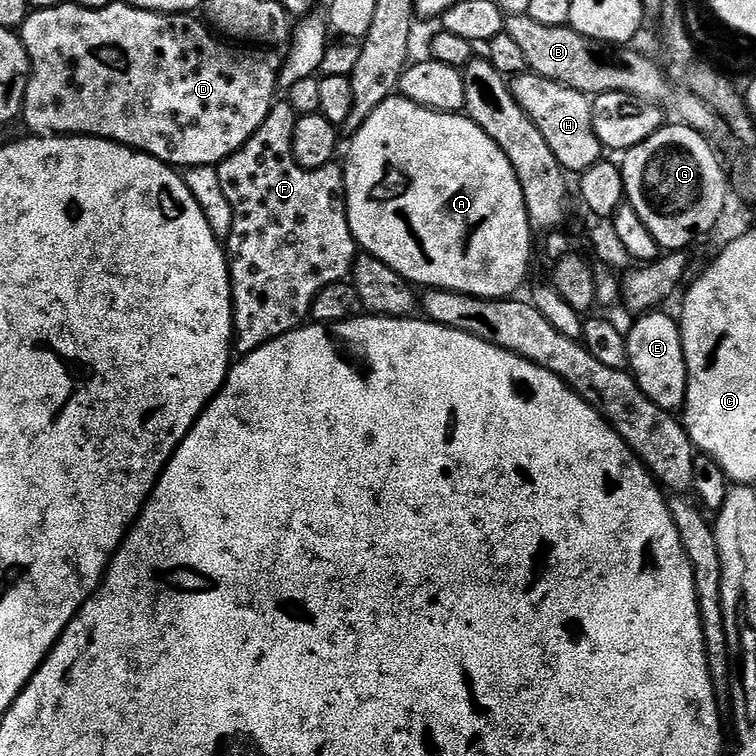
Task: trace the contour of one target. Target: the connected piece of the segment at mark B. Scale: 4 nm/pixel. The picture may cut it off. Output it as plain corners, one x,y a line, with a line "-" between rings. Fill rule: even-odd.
524,14
513,24
511,21
506,32
524,50
522,54
527,67
537,76
565,84
593,98
604,96
600,88
615,88
618,94
647,99
662,106
668,106
674,98
674,90
657,64
634,51
634,48
616,49
598,44
596,56
592,56
592,52
588,52
588,39
571,26
551,28
-
612,68
616,68
616,72
612,72

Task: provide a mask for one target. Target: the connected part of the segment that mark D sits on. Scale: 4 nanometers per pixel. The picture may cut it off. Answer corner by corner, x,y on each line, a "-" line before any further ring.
62,2
53,8
29,11
28,19
22,25
22,39
30,57
30,79
22,109
22,120
28,123
27,131
38,136
97,136
103,140
112,140
116,144
124,144
137,152
150,154
164,164
171,164
177,170
220,165
242,146
246,146
246,142
250,142
250,138
272,113
272,106
278,100
276,83
279,85
282,80
282,60
272,53
275,51
265,50
260,46
237,46
227,39
218,38
217,33
203,19
200,21
195,20
196,18
192,14
142,10
130,2
114,2
105,8
84,8
79,2

